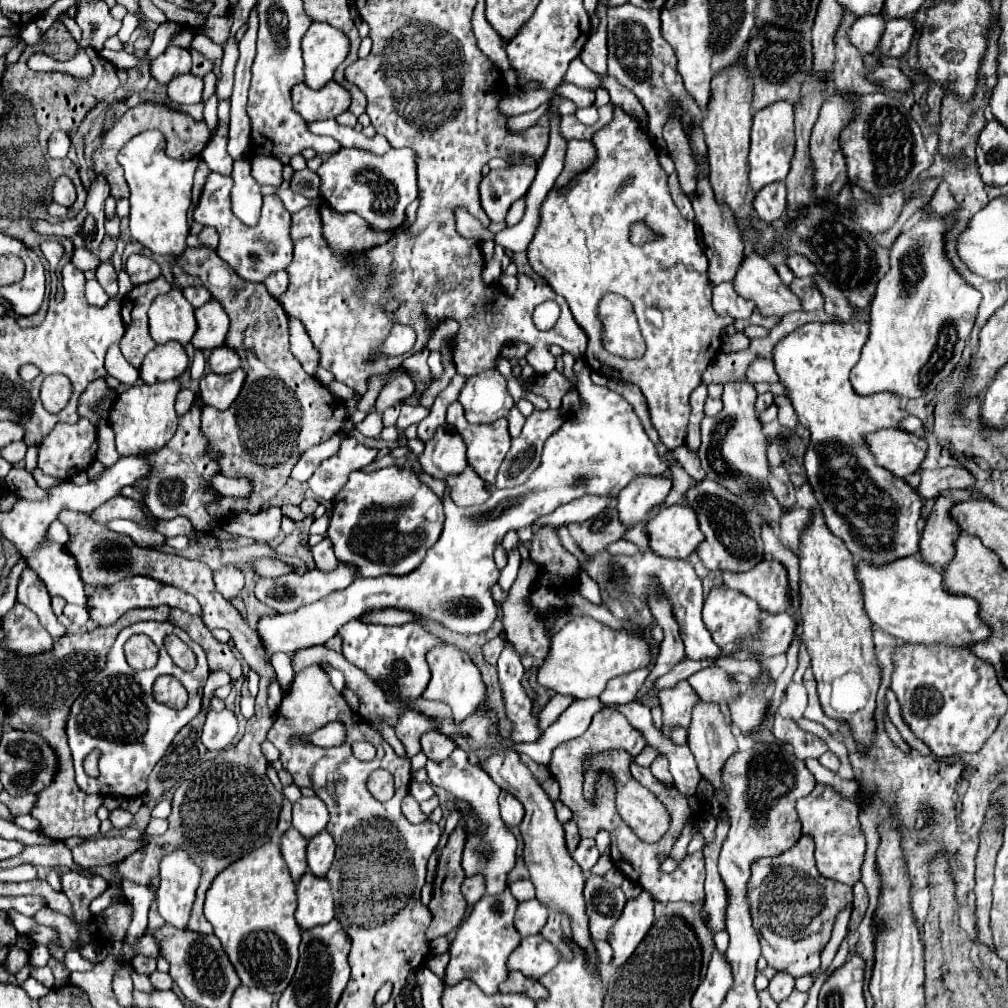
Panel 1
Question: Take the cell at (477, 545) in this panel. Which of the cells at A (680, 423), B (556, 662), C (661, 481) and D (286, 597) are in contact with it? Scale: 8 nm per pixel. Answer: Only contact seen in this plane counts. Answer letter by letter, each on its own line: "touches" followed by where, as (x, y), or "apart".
A: touches (587, 363)
B: apart
C: touches (636, 477)
D: touches (318, 600)

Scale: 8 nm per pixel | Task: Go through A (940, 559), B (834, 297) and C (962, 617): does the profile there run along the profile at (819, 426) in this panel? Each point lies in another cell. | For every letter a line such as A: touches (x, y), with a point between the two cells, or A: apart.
A: touches (919, 538)
B: touches (852, 321)
C: touches (884, 565)

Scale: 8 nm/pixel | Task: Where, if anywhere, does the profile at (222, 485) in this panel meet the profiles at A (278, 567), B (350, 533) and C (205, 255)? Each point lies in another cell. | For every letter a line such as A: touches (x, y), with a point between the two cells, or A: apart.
A: apart
B: apart
C: touches (239, 476)

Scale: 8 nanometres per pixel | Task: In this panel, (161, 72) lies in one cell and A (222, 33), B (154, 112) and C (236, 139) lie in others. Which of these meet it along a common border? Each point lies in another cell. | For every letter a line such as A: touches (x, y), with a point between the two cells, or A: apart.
A: apart
B: apart
C: apart

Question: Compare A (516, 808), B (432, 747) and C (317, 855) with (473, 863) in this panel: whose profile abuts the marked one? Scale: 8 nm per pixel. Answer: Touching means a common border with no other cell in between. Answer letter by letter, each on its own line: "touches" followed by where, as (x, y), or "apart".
A: touches (500, 813)
B: touches (445, 758)
C: apart

